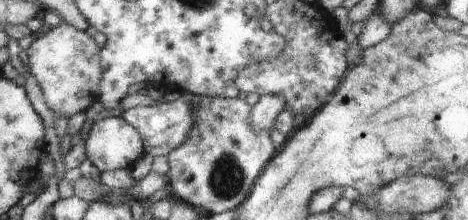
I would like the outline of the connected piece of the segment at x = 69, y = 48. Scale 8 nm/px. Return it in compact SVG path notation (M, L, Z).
M63 20L52 30L40 33L26 49L28 71L40 85L46 106L54 112L55 119L69 119L78 112L86 111L98 99L102 80L100 49L94 37L86 31L72 28Z

